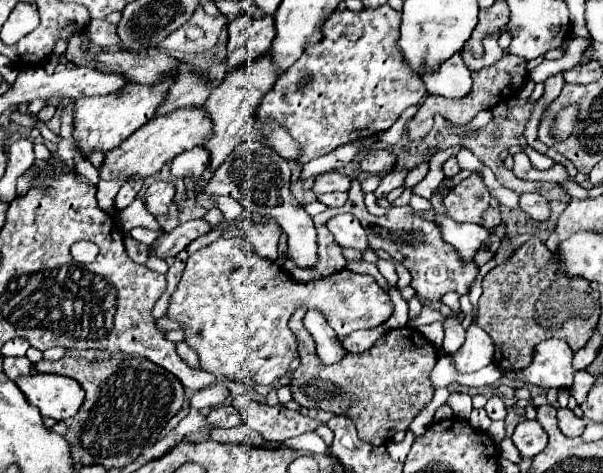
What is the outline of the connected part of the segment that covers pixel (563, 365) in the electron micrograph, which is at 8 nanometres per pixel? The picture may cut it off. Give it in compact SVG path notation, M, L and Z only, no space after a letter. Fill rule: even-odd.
M546 339L536 345L532 363L526 369L504 373L504 377L544 389L566 389L572 385L574 379L572 355L572 349L562 339Z

